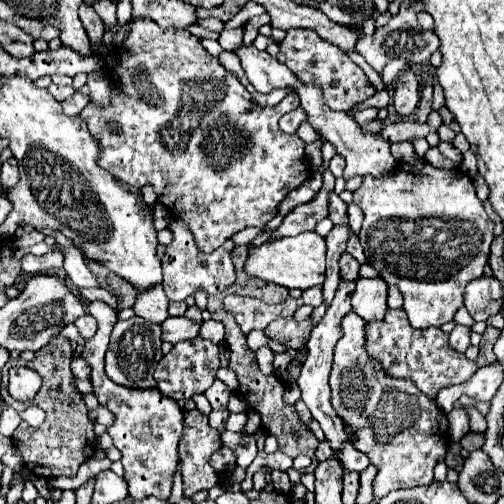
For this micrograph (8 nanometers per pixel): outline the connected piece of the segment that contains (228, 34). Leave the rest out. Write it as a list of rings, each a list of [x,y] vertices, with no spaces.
[[[241,28],[223,29],[220,32],[218,42],[224,51],[235,52],[243,42],[243,32]]]

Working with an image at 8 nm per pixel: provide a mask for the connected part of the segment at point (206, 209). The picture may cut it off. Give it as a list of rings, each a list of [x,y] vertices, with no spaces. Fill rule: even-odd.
[[[138,18],[132,22],[128,40],[116,50],[116,56],[120,64],[114,68],[114,74],[122,86],[112,90],[112,104],[106,108],[94,108],[88,104],[88,108],[80,112],[80,118],[88,124],[90,132],[100,140],[102,154],[98,164],[134,188],[152,184],[158,202],[168,206],[174,216],[184,218],[190,226],[200,250],[212,252],[222,246],[226,238],[246,226],[264,226],[276,216],[278,204],[286,194],[310,176],[304,142],[278,128],[278,120],[300,106],[298,96],[286,96],[274,106],[274,110],[256,106],[236,74],[210,56],[198,36],[184,28],[162,30],[150,18]],[[112,120],[120,126],[120,134],[112,134],[106,128],[106,122]]]

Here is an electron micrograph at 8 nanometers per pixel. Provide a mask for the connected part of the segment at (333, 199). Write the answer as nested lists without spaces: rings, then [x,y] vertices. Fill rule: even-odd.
[[[332,194],[330,196],[330,214],[328,214],[328,218],[334,224],[348,224],[348,212],[346,212],[346,208],[348,208],[348,204],[340,196]]]

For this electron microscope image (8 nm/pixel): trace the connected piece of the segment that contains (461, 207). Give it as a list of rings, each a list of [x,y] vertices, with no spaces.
[[[418,160],[416,164],[400,164],[400,170],[392,170],[390,174],[382,176],[382,178],[372,178],[372,176],[364,176],[364,182],[362,186],[354,192],[354,204],[362,208],[364,212],[364,222],[362,222],[362,230],[360,230],[360,244],[368,256],[368,262],[378,270],[380,278],[388,284],[388,286],[396,286],[402,296],[404,296],[404,312],[408,314],[408,320],[412,324],[412,328],[428,328],[428,326],[442,326],[446,322],[450,322],[454,318],[454,314],[458,312],[458,308],[464,306],[462,302],[462,296],[464,296],[464,286],[472,280],[472,278],[478,278],[482,276],[484,272],[484,266],[488,262],[488,256],[490,256],[490,244],[494,240],[494,222],[488,218],[480,198],[476,196],[476,190],[474,190],[474,184],[470,180],[468,174],[464,174],[460,168],[454,168],[454,170],[440,170],[440,168],[434,168],[430,166],[426,160]]]

